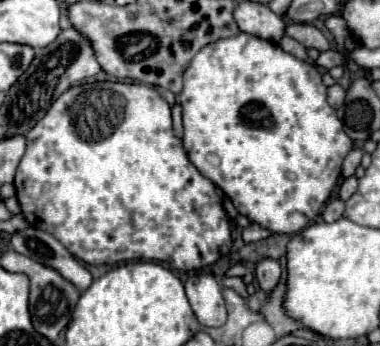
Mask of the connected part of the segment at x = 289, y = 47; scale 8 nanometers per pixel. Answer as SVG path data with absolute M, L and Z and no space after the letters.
M284 37L280 43L278 43L286 53L290 53L290 55L294 55L296 59L302 59L302 61L306 61L308 59L308 55L306 55L306 47L302 45L302 43L298 43L298 41L294 41L292 37Z

